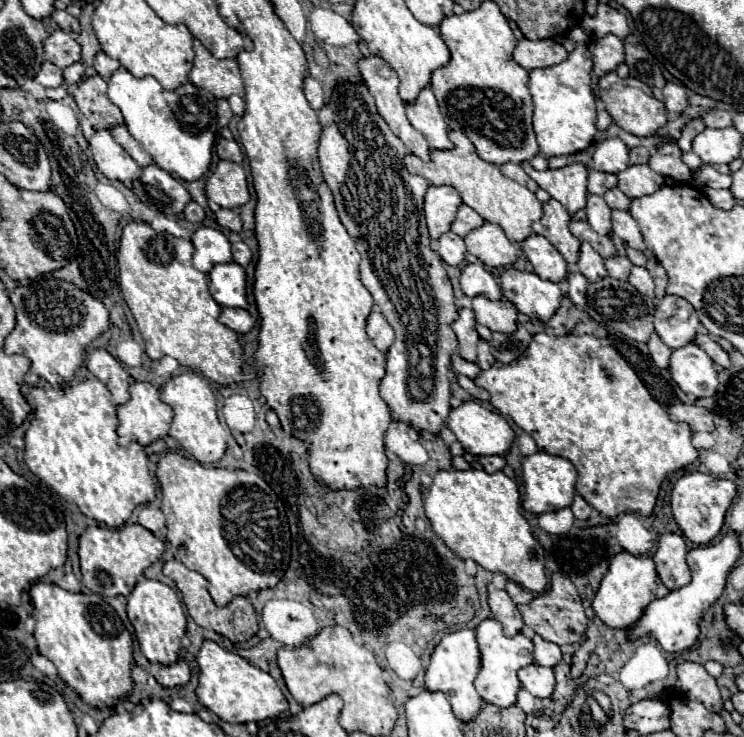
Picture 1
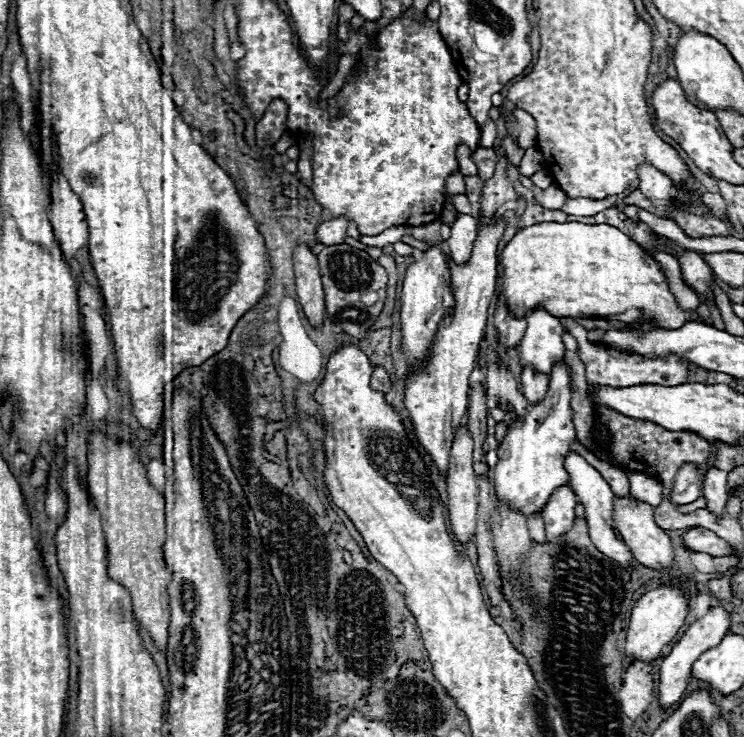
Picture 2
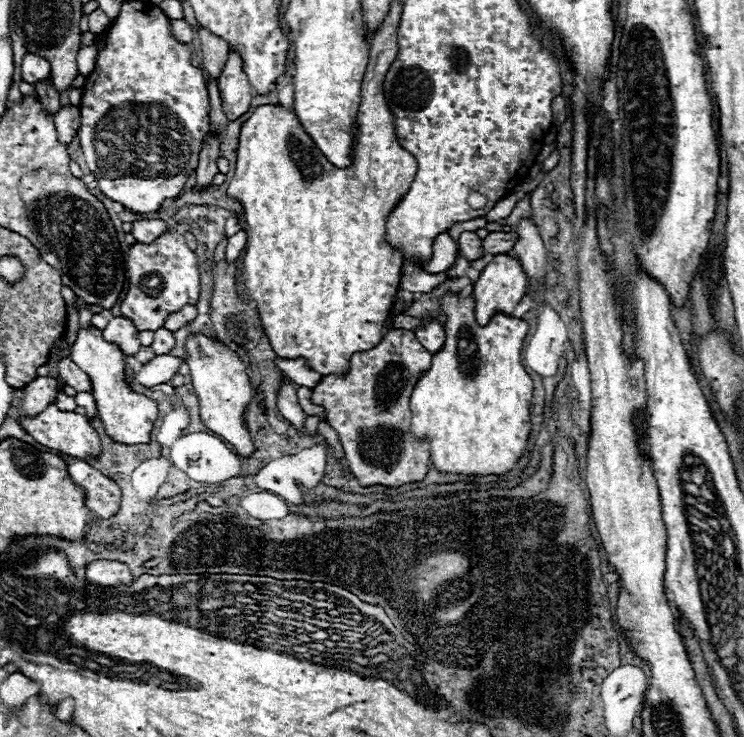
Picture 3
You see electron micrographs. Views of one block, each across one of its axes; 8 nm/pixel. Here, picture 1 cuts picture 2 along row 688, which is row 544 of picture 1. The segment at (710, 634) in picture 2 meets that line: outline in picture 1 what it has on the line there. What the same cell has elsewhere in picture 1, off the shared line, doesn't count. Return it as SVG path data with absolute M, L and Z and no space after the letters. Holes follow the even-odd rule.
M680 534L660 536L660 546L652 558L656 564L656 572L668 590L676 590L690 582L686 552L686 542Z

